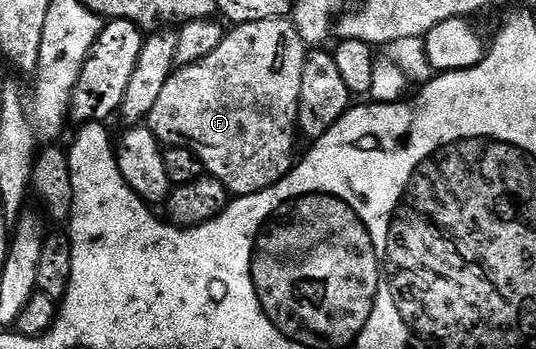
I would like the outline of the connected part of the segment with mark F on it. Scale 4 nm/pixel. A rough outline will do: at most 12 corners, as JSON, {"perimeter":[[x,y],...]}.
{"perimeter":[[231,27],[148,117],[231,197],[296,163],[304,45]]}

